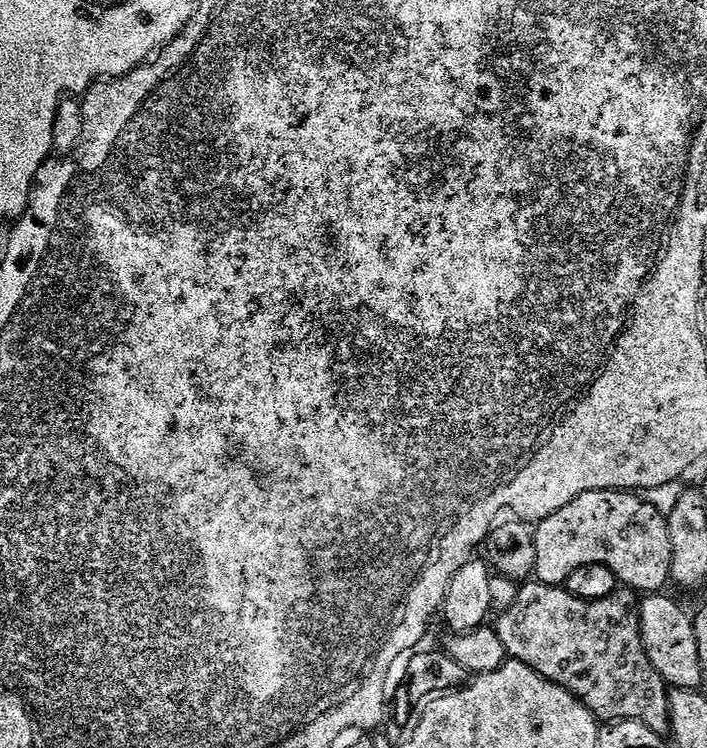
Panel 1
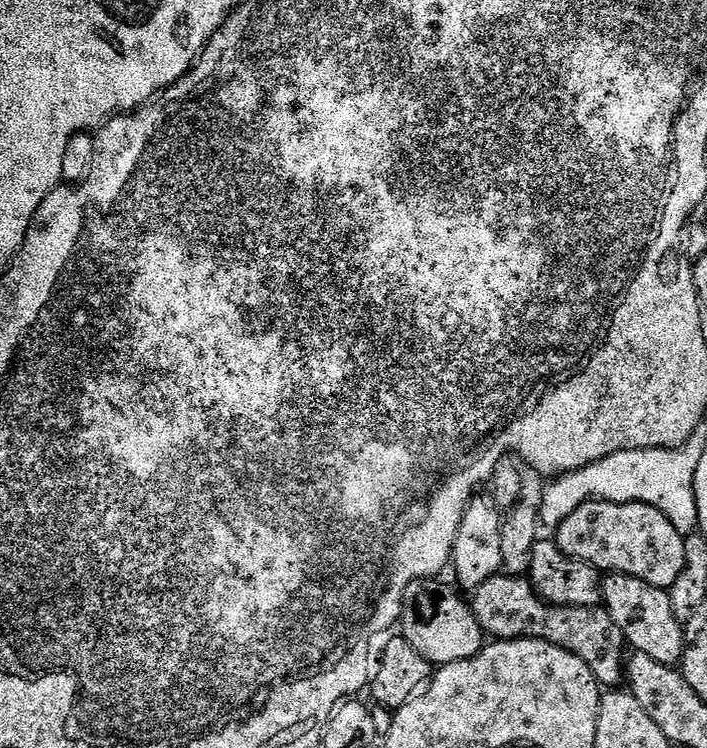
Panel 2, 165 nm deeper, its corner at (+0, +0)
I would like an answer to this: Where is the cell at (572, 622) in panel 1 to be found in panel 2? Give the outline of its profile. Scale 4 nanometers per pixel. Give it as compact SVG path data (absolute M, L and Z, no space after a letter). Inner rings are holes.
M520 578L518 583L512 584L512 616L492 616L492 612L500 612L500 608L496 608L496 600L492 600L492 596L496 596L496 588L508 588L508 584L500 584L500 580L496 580L496 584L484 584L484 596L480 596L480 604L471 604L474 615L480 612L480 619L477 622L485 633L496 632L494 634L496 640L523 640L535 637L536 612L545 612L546 615L552 616L552 633L550 633L552 644L562 646L562 650L582 658L582 662L590 666L600 685L612 690L619 685L616 684L619 680L621 683L625 679L626 641L614 618L610 618L607 608L549 604L541 599L527 579Z

